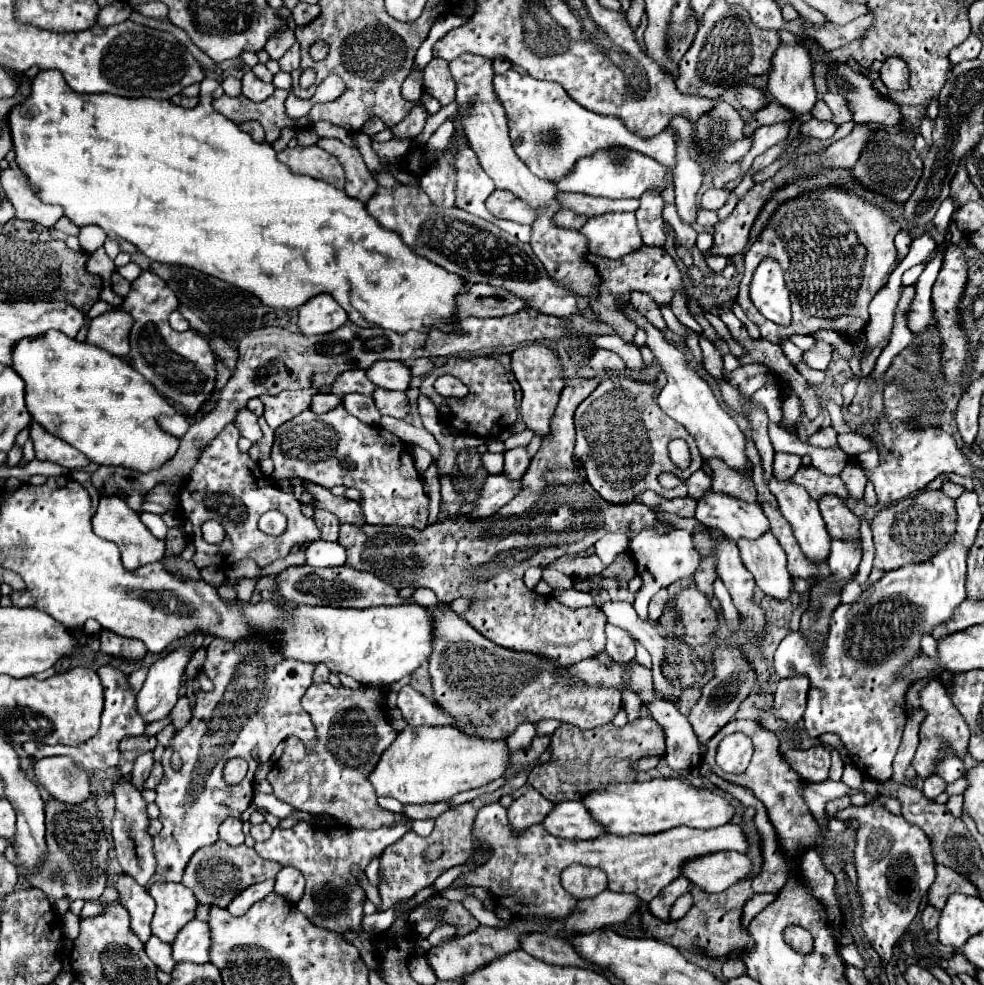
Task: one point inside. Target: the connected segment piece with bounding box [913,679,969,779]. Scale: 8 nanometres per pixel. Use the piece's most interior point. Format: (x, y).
(943, 726)

